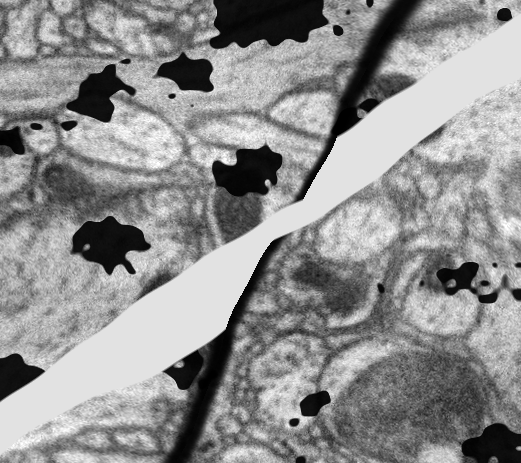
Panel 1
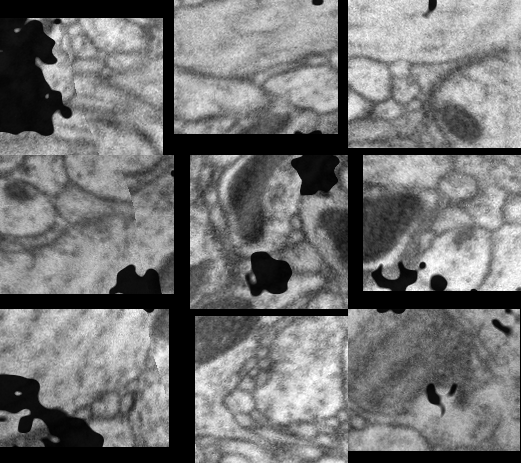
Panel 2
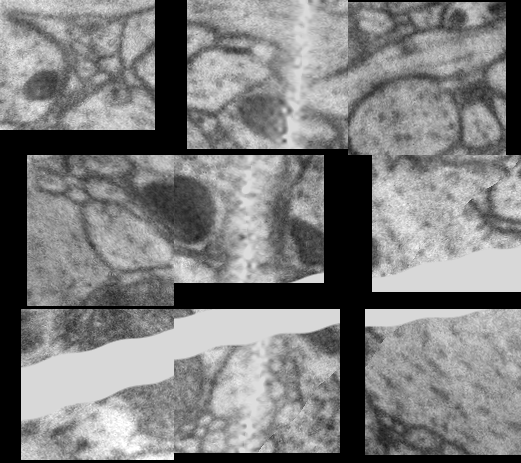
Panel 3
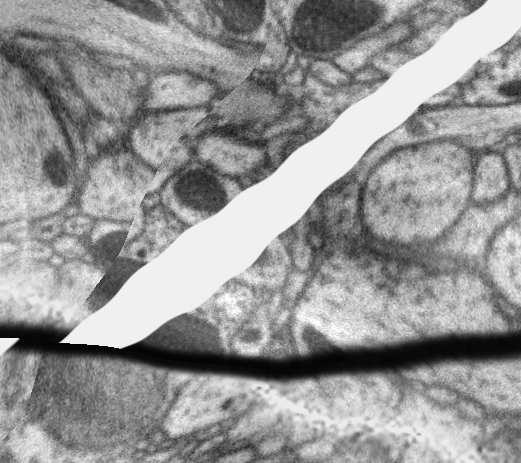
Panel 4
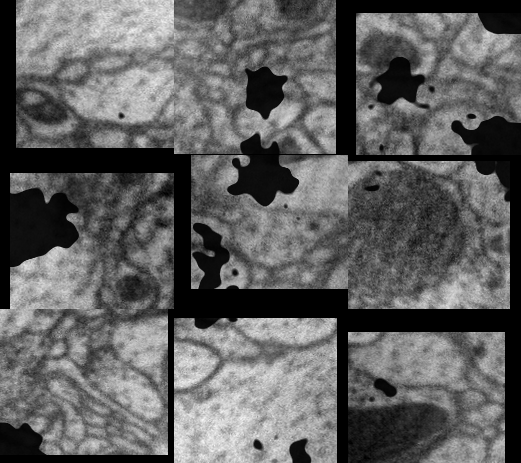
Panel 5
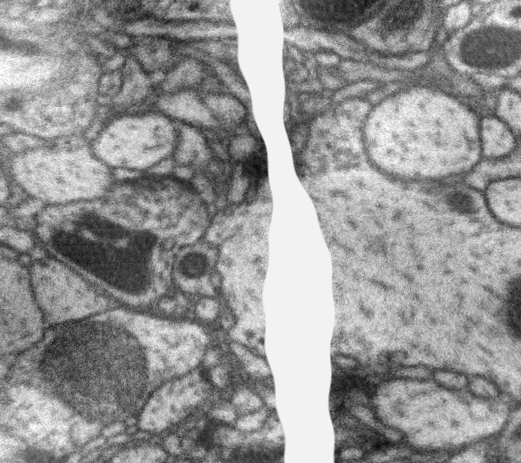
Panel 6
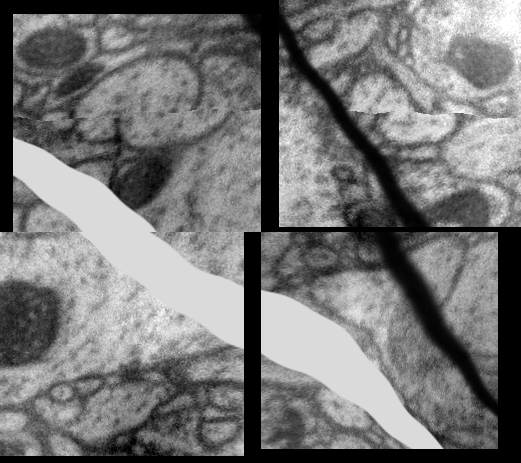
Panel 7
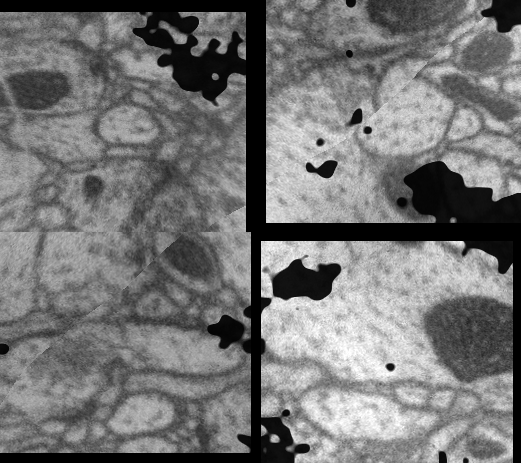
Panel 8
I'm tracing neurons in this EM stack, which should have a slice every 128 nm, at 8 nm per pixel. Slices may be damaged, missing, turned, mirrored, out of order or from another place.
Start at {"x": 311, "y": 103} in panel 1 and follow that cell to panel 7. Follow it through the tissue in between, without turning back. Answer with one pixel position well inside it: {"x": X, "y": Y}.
{"x": 373, "y": 107}

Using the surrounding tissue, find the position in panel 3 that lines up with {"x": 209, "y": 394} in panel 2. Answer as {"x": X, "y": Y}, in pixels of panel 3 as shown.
{"x": 292, "y": 436}

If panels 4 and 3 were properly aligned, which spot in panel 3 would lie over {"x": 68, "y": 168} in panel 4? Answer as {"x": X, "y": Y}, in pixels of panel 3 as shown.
{"x": 44, "y": 90}

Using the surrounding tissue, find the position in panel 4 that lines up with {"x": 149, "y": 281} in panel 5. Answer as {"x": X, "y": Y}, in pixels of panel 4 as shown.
{"x": 231, "y": 329}

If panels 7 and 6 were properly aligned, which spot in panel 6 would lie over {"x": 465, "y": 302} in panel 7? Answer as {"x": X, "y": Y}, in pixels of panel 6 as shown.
{"x": 14, "y": 309}

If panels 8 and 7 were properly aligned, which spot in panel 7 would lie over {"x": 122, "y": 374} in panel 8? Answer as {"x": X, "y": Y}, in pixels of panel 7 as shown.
{"x": 397, "y": 338}

